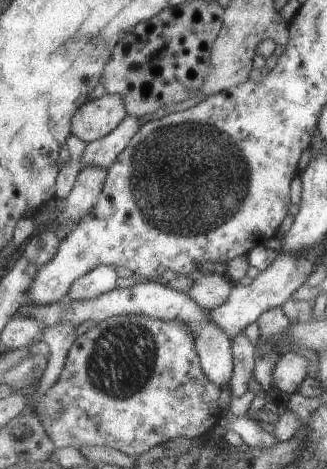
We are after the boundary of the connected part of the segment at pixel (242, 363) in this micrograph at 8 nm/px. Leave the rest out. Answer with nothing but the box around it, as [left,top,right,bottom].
[228,332,254,399]

